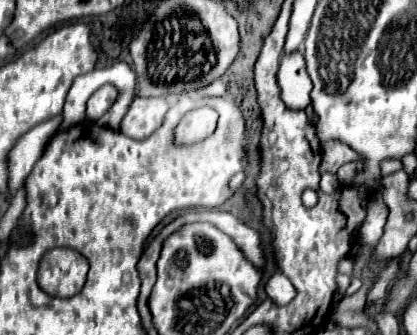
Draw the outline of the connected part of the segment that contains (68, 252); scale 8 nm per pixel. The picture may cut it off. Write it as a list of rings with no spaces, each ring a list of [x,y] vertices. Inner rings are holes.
[[[52,249],[42,257],[38,283],[54,297],[72,297],[86,283],[88,259],[74,249]]]

